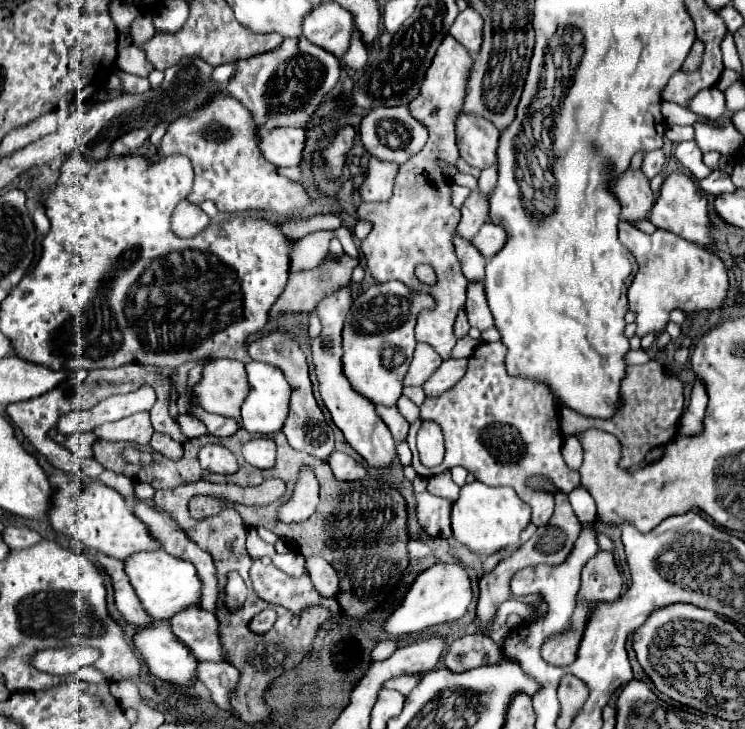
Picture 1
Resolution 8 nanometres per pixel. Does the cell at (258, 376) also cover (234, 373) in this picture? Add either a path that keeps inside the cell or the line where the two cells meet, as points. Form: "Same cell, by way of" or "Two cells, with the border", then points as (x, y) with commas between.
Two cells, with the border (241, 426), (241, 407), (245, 402), (246, 394), (249, 394), (250, 391), (248, 377), (246, 376), (245, 364)

